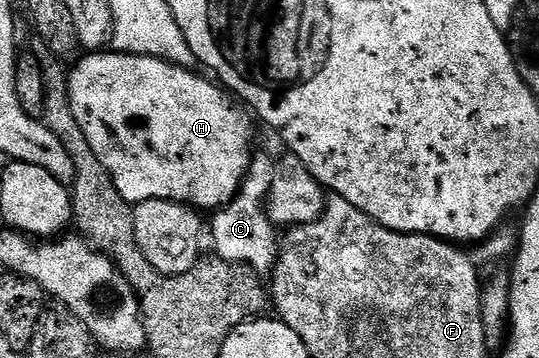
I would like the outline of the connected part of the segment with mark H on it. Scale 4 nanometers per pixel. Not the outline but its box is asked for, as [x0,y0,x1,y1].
[68,51,255,211]

